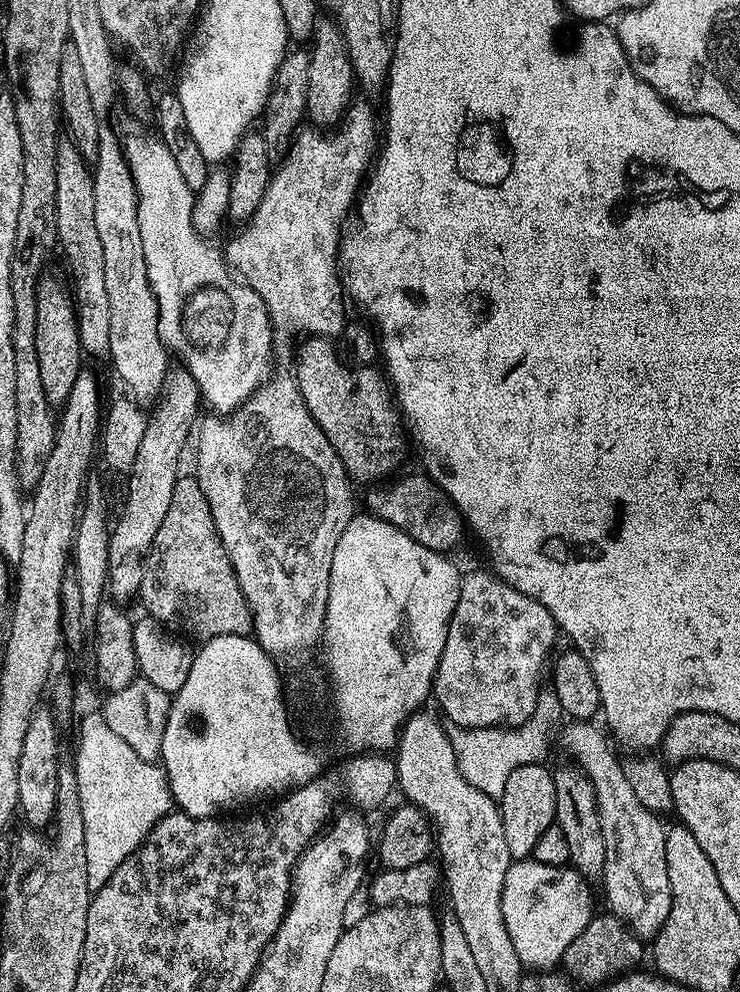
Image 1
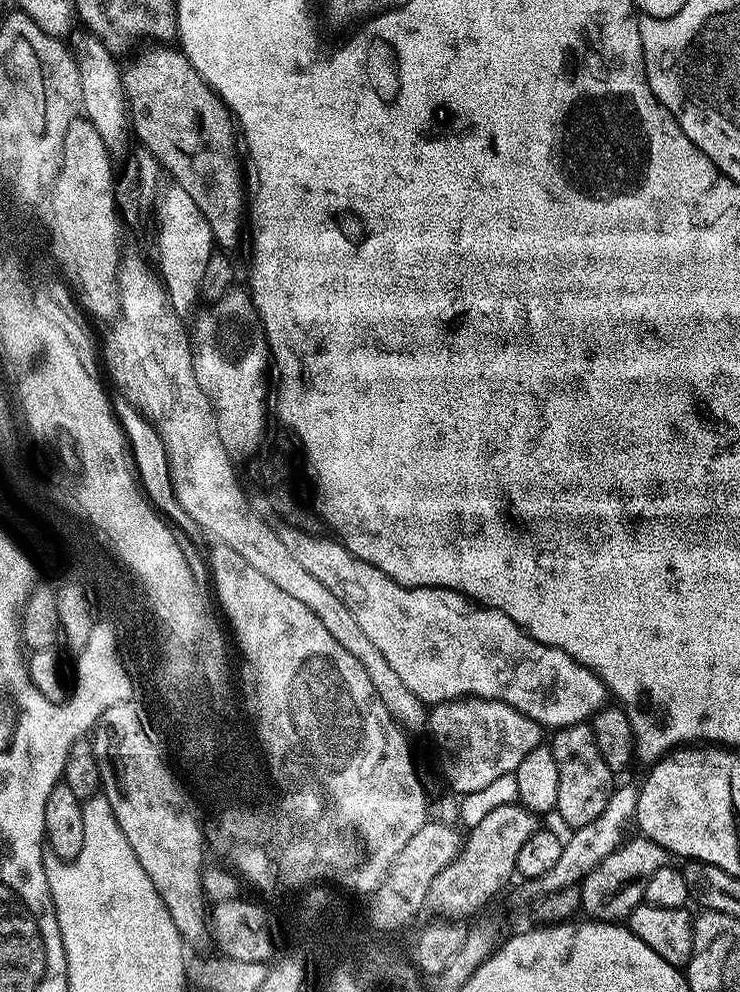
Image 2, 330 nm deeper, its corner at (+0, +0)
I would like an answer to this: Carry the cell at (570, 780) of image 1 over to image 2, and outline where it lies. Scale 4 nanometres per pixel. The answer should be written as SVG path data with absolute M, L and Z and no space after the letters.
M589 723L557 729L551 736L548 745L558 763L558 802L554 810L568 829L575 830L589 825L602 814L614 788L614 773L603 762Z

